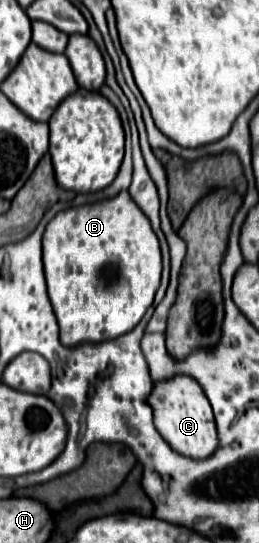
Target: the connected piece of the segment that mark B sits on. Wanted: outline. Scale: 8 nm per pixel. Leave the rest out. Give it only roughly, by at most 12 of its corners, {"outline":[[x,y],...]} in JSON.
{"outline":[[127,192],[59,212],[43,266],[61,344],[131,332],[161,284]]}

